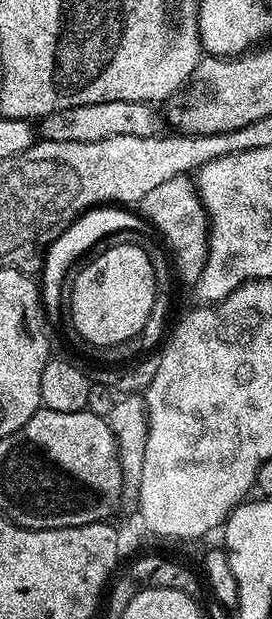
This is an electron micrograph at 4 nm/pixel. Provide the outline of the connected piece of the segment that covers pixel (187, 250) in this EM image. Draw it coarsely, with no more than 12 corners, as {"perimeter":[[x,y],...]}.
{"perimeter":[[185,174],[143,194],[139,212],[196,285],[209,217]]}

